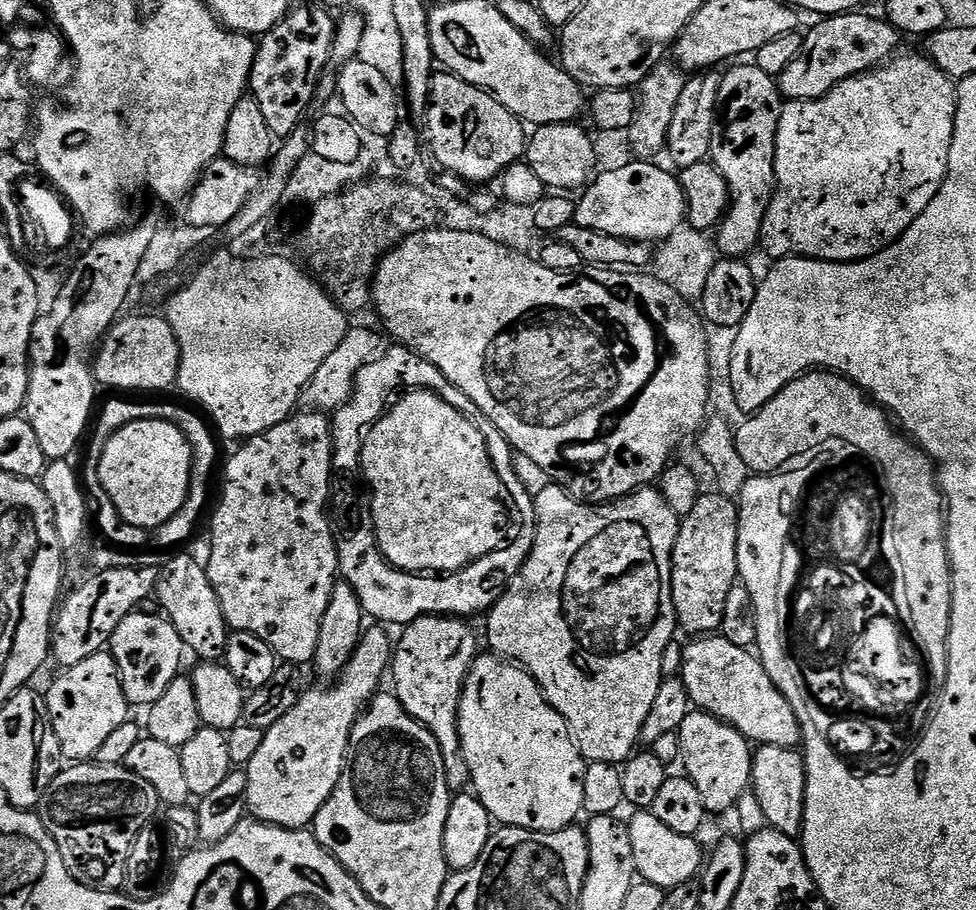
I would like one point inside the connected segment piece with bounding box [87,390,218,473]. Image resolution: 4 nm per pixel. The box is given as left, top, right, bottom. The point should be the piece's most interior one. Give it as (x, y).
(123, 407)

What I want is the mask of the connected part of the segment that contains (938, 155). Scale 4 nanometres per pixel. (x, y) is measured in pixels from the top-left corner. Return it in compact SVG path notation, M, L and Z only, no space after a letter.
M927 55L899 56L889 59L883 66L876 66L871 71L861 72L859 76L851 76L849 80L835 84L822 98L793 100L779 109L776 145L772 151L774 191L768 207L764 209L764 225L760 228L762 248L772 258L808 256L811 260L865 260L867 256L893 244L936 196L936 191L944 180L944 169L948 167L948 146L952 141L952 123L956 119L956 88L950 77L937 68Z

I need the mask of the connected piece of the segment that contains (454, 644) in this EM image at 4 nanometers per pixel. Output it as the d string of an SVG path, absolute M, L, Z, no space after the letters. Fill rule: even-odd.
M420 616L414 622L403 625L404 632L394 644L390 665L391 687L404 709L430 734L442 750L442 766L446 770L446 786L453 794L459 794L472 783L470 766L466 766L466 754L462 754L462 742L458 730L458 706L470 666L476 661L476 632L469 621L455 616Z

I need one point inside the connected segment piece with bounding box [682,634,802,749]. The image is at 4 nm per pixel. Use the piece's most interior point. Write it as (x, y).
(727, 681)

